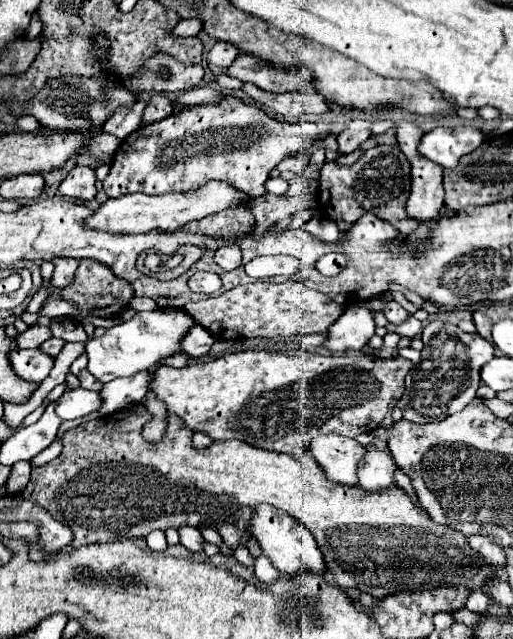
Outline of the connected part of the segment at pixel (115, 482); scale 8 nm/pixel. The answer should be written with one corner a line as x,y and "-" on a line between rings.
142,403
132,405
122,415
90,420
64,434
60,457
46,465
32,467
32,477
22,491
22,497
42,505
56,521
74,531
74,541
64,551
90,543
110,543
122,537
146,537
154,529
166,531
168,527
178,529
180,525
210,525
222,535
228,547
242,547
242,539
248,539
246,523
252,517
252,505
268,503
276,509
286,509
310,529
318,549
326,555
326,569
332,575
338,573
338,569
358,573
358,579
364,579
366,583
366,591
374,589
390,595
396,593
392,589
402,589
402,583
410,583
410,591
436,587
466,587
470,591
482,591
486,583
496,577
496,569
486,565
486,561
468,547
468,539
462,533
430,521
428,513
422,507
416,507
408,493
396,485
374,493
360,485
340,485
326,479
322,467
310,453
294,457
288,453
256,449
238,439
214,441
206,449
196,449
192,445
194,431
186,429
184,421
174,417
174,413
166,415
168,427
162,441
150,443
142,439
142,429
148,421
150,411

